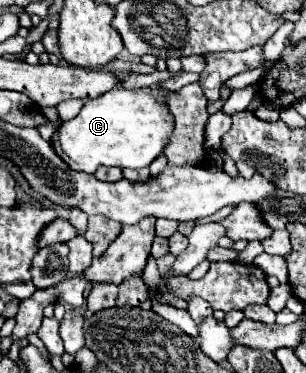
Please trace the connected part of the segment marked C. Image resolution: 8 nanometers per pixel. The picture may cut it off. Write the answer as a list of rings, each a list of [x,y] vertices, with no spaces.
[[[116,87],[96,99],[88,99],[74,119],[62,123],[58,131],[60,145],[54,143],[54,149],[68,167],[90,175],[100,165],[120,169],[148,167],[168,145],[176,127],[168,107],[170,95],[172,91],[164,87],[142,87],[134,91]]]

